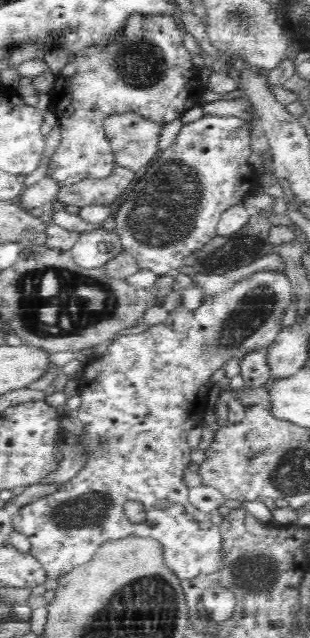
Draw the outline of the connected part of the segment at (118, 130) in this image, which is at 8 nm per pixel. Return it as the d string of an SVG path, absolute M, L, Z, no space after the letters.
M131 109L108 116L103 126L117 165L142 173L159 156L163 121L157 121Z

